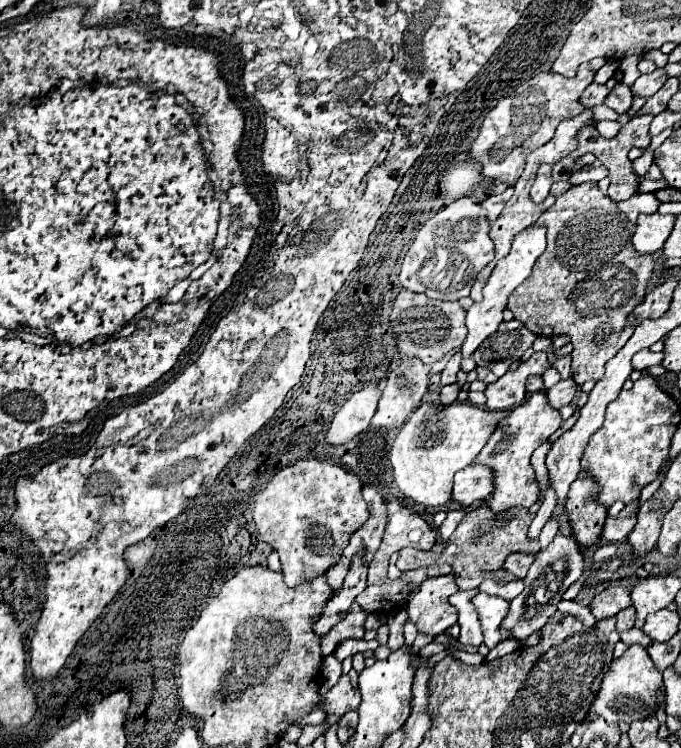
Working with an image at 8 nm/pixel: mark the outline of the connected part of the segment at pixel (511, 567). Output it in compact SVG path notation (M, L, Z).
M510 554L504 562L504 568L522 580L526 576L532 560L534 560L534 556L530 556L530 554Z

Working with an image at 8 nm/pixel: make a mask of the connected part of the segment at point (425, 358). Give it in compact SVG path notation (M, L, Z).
M402 290L398 294L390 314L400 354L416 356L424 364L434 364L436 360L444 358L450 350L462 346L462 342L466 340L464 318L466 310L458 302L436 302L428 300L424 294L414 294L408 290Z

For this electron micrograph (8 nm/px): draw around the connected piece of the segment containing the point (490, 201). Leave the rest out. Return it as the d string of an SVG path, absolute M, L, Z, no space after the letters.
M508 188L506 192L502 192L502 194L490 194L480 206L488 212L488 222L494 222L498 216L500 216L500 212L504 210L504 204L512 198L512 194L514 194L514 188Z

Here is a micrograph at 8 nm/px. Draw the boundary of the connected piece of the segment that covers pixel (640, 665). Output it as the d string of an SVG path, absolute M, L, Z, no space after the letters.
M634 644L630 646L622 658L612 662L612 672L608 672L608 676L604 678L604 684L598 692L598 698L594 700L588 720L592 720L592 716L604 716L604 720L608 720L608 724L620 724L620 722L634 722L634 720L646 720L650 716L656 714L658 710L658 700L656 700L656 692L664 690L662 684L662 672L654 666L654 662L650 660L648 652Z

